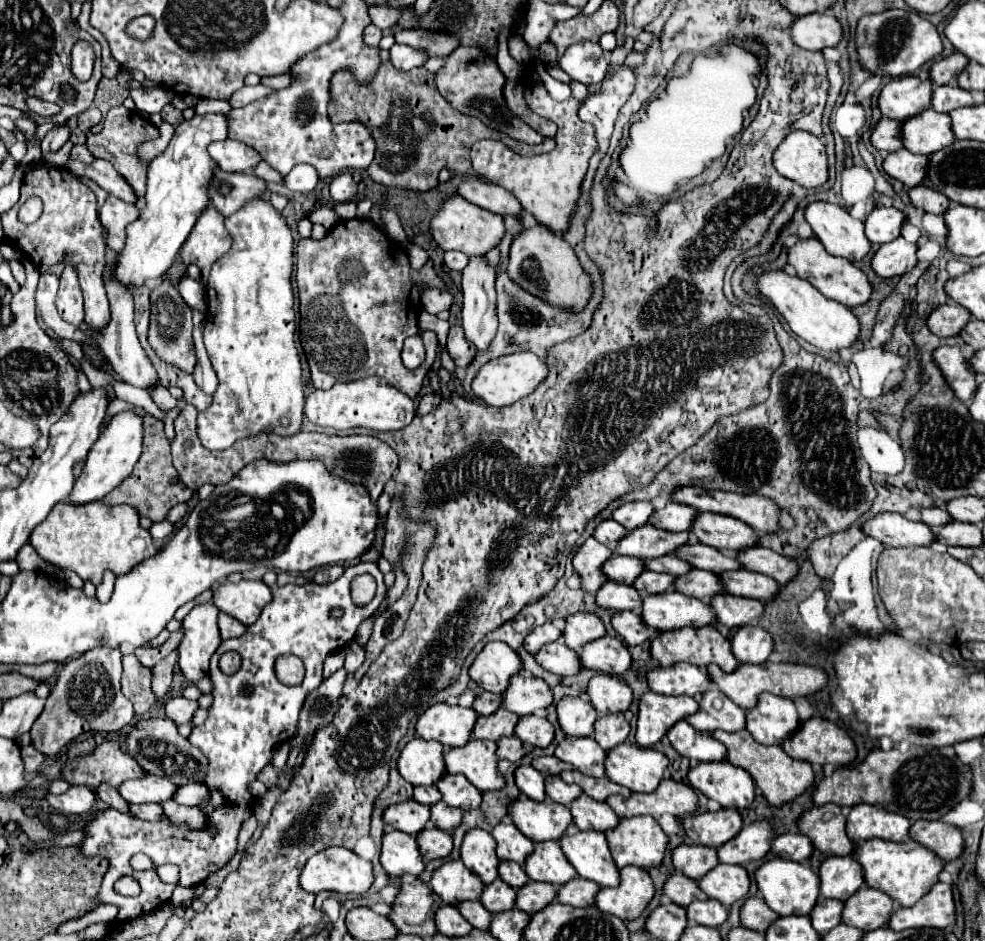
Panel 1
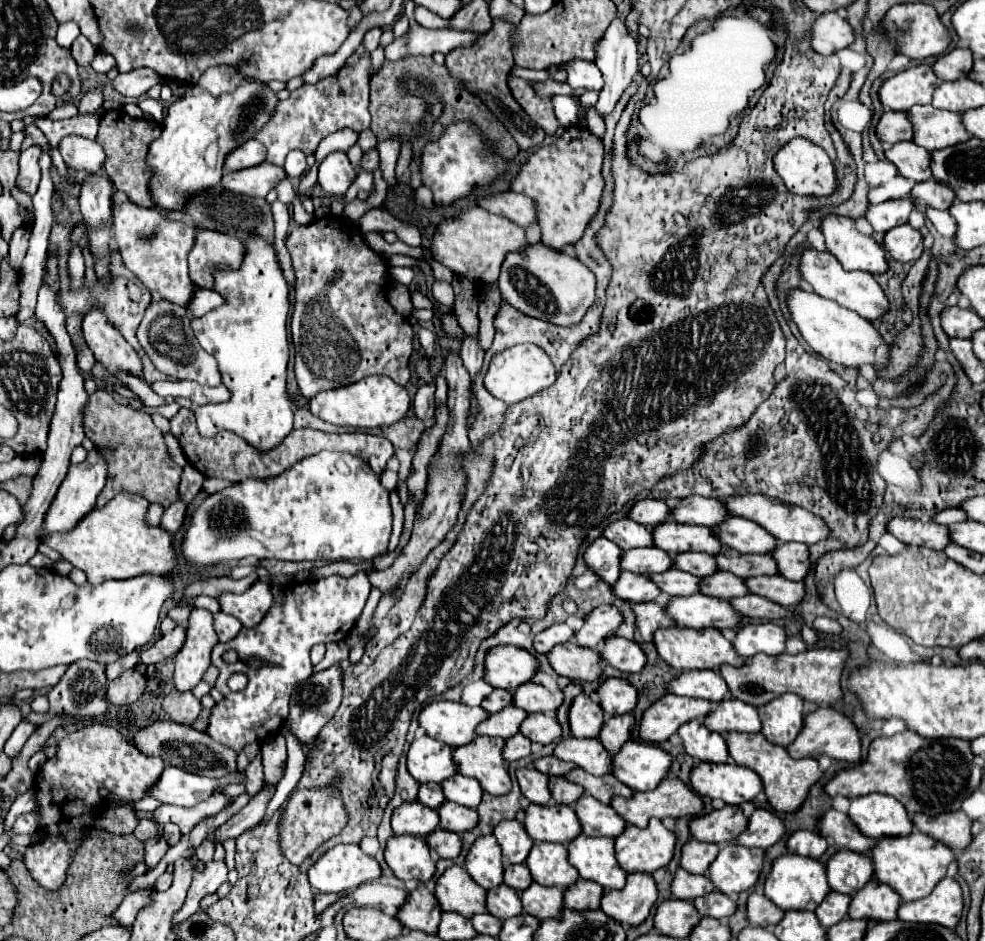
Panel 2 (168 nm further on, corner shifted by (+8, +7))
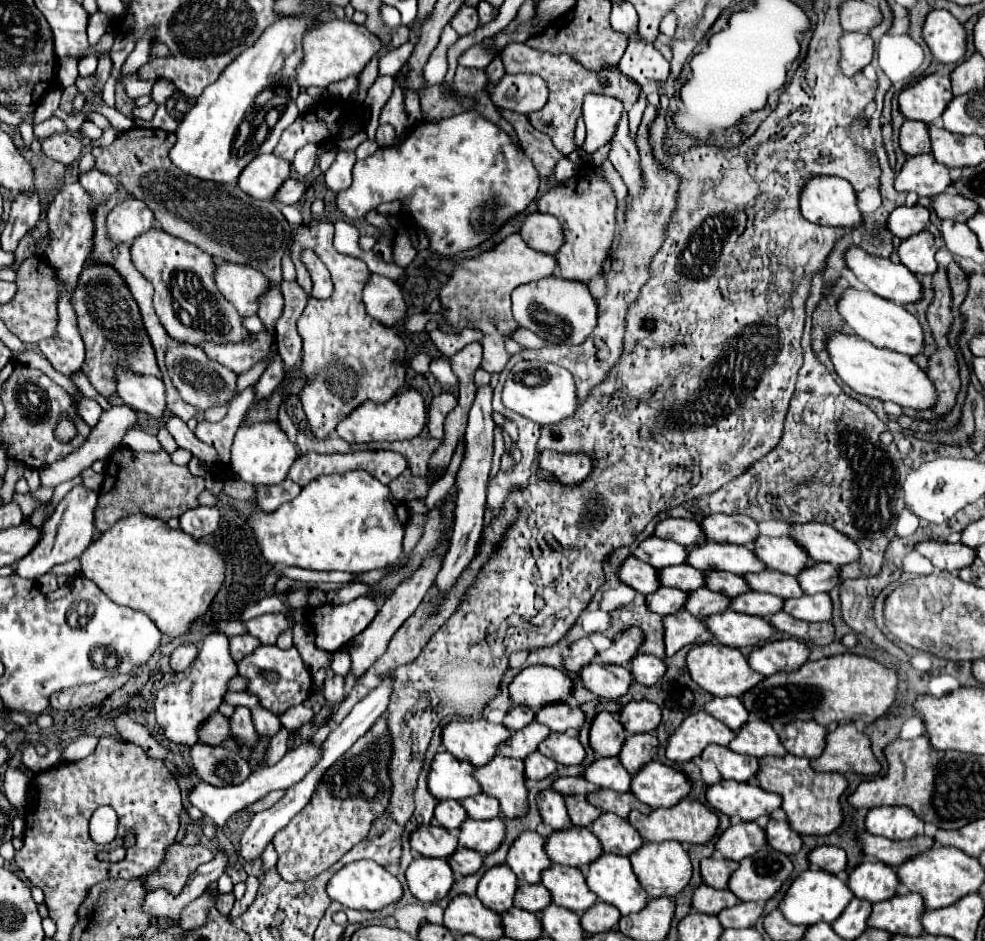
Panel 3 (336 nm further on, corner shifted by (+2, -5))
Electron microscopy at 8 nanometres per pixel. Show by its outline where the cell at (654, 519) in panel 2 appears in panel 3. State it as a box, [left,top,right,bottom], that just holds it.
[655,518,703,546]

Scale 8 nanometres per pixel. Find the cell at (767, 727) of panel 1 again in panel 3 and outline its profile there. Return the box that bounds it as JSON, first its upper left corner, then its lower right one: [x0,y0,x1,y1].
[779,720,827,760]

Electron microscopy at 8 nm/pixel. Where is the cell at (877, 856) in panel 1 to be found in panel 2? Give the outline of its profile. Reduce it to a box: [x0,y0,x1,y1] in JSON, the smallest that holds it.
[873,832,955,902]

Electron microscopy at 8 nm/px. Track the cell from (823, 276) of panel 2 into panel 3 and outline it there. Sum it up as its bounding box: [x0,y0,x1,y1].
[837,288,923,356]

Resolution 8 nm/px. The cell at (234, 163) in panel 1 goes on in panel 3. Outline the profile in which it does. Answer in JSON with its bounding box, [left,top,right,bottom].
[237,154,291,200]

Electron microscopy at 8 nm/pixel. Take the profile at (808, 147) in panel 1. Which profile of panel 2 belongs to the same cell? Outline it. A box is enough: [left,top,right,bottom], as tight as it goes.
[773,138,839,196]

